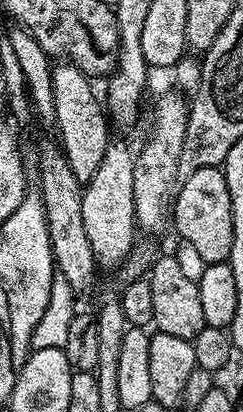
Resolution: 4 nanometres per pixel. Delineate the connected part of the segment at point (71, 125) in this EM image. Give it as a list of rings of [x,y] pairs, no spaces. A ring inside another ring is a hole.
[[[58,63],[51,68],[52,95],[56,103],[56,132],[62,136],[60,150],[66,157],[72,174],[81,183],[90,181],[104,155],[110,131],[103,102],[94,94],[91,78],[78,70],[75,65]]]

